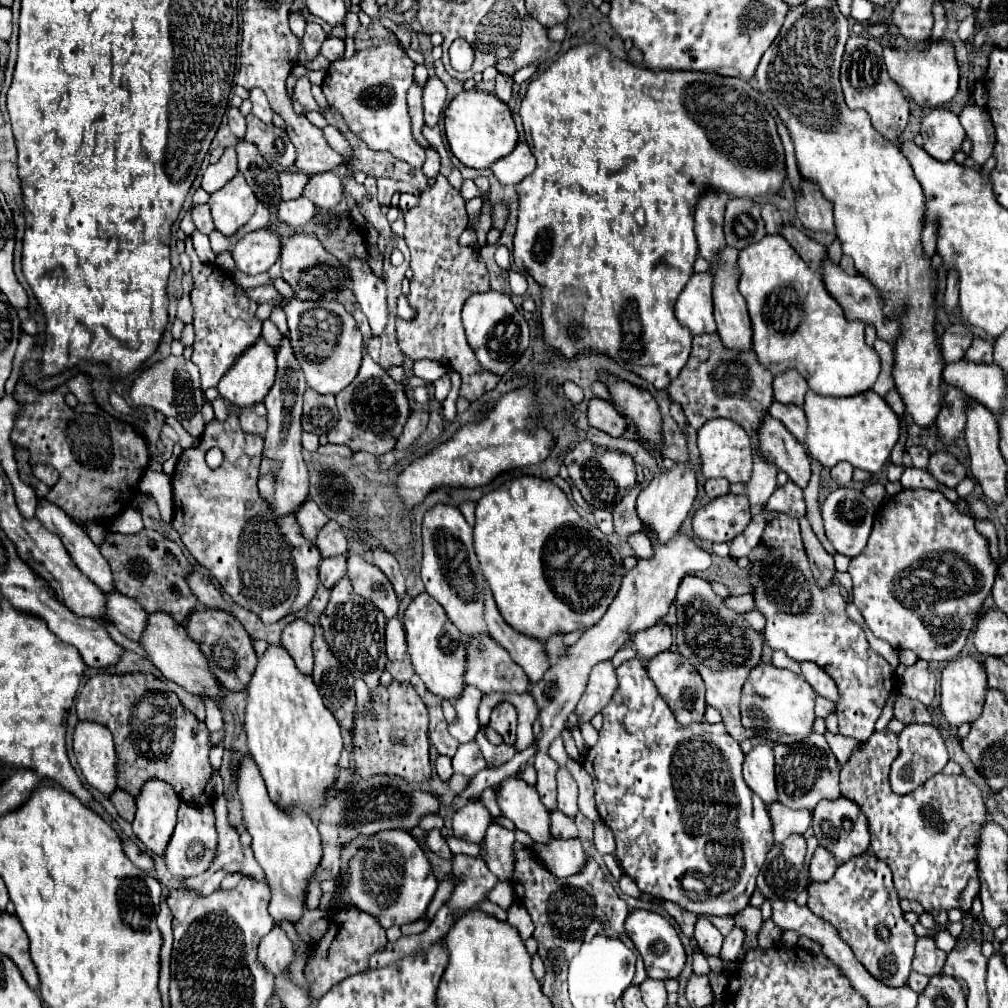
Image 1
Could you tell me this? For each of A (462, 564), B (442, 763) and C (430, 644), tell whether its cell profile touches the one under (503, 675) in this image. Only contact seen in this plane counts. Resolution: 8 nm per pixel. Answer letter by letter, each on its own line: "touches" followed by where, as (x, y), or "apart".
A: touches (478, 636)
B: apart
C: touches (465, 664)

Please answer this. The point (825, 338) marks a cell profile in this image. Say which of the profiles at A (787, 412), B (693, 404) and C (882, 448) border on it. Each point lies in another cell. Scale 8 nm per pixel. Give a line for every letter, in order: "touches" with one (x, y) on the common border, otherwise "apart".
A: apart
B: touches (762, 363)
C: touches (838, 396)

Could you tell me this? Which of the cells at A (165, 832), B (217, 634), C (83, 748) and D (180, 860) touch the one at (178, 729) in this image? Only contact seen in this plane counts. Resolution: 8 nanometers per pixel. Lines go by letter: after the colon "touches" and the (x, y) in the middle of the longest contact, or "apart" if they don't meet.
A: touches (161, 781)
B: apart
C: touches (113, 744)
D: touches (194, 804)

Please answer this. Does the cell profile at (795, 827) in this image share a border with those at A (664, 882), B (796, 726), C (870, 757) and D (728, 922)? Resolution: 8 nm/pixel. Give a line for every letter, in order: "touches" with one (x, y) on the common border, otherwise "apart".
A: touches (772, 824)
B: apart
C: apart
D: apart

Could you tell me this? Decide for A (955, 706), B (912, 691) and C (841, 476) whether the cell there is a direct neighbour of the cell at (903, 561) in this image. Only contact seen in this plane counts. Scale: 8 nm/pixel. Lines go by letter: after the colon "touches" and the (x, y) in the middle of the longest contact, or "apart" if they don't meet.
A: touches (954, 658)
B: touches (926, 660)
C: apart

